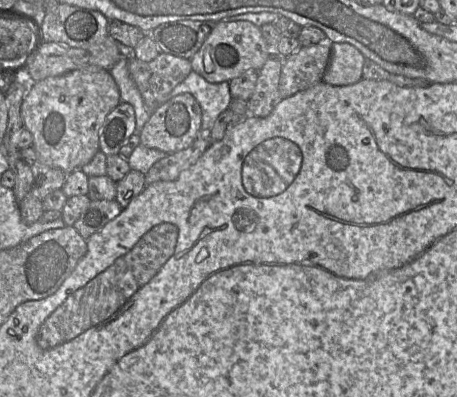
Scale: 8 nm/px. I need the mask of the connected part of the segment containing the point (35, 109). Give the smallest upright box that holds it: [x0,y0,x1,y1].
[21,66,121,174]

